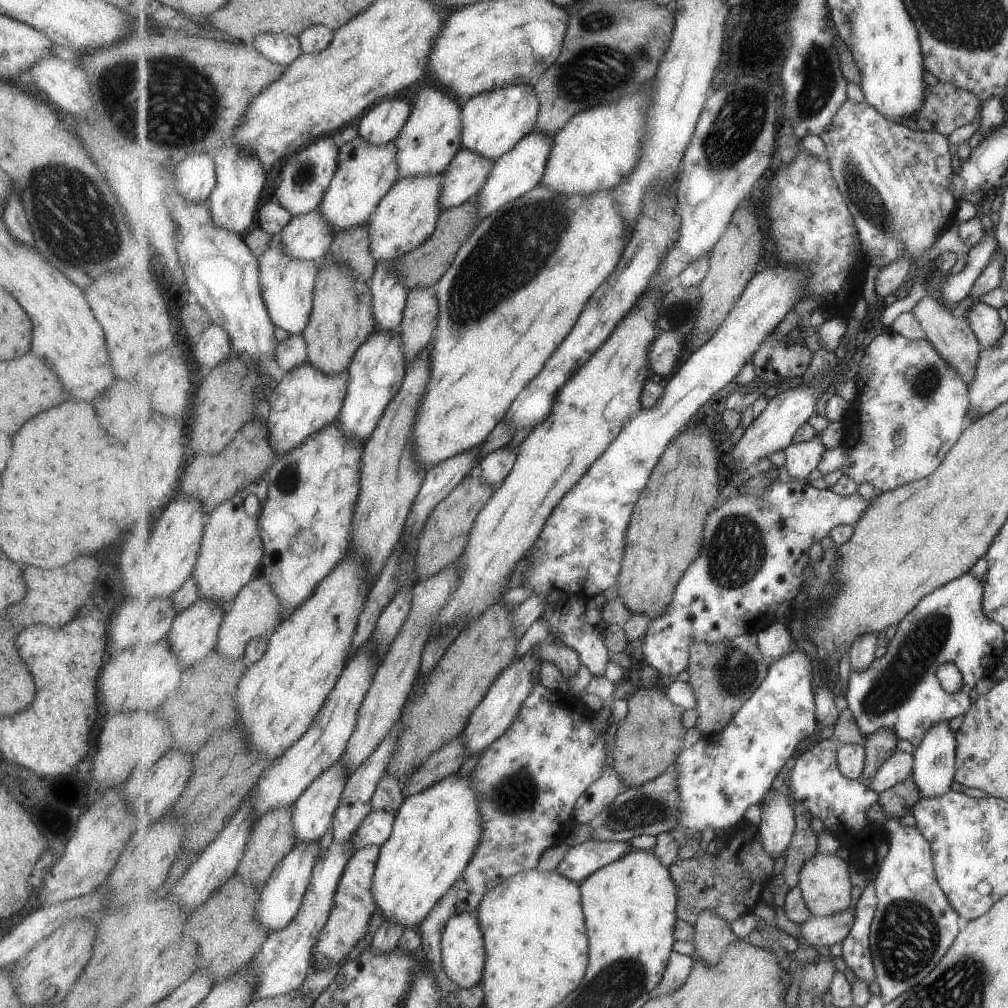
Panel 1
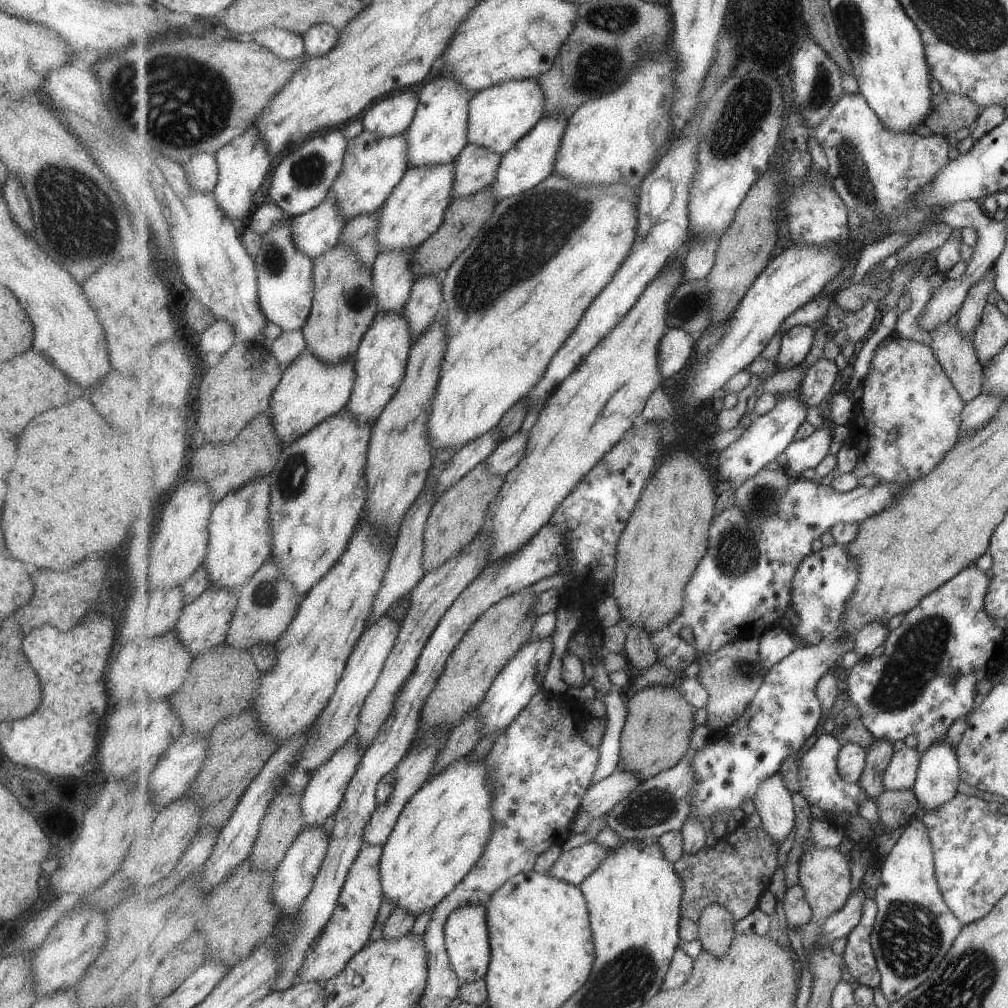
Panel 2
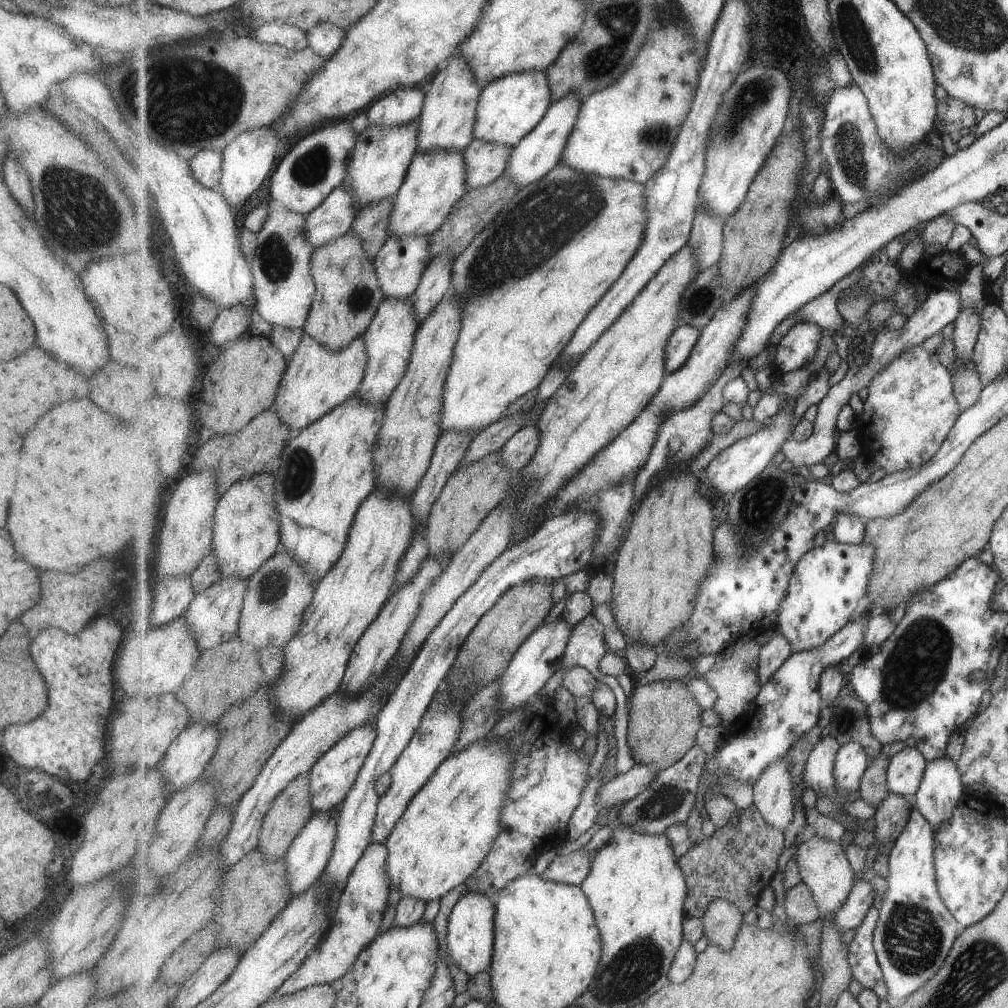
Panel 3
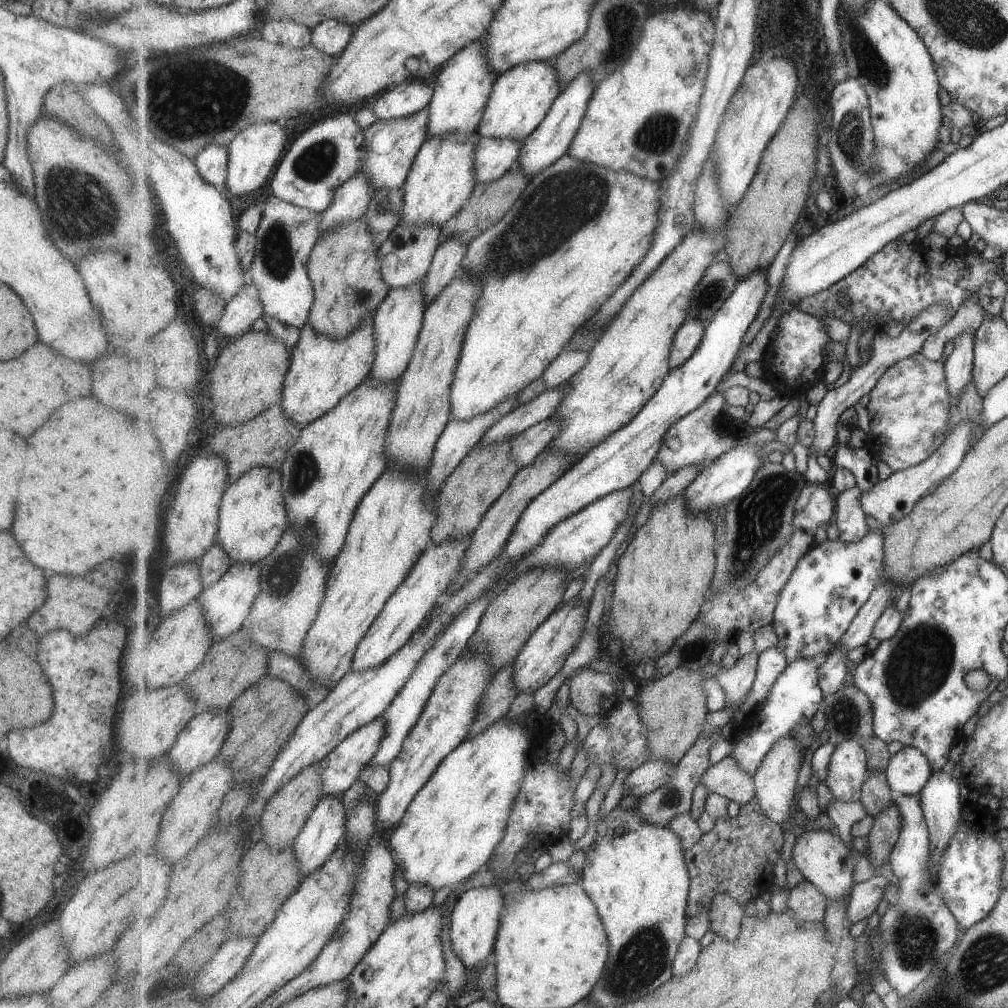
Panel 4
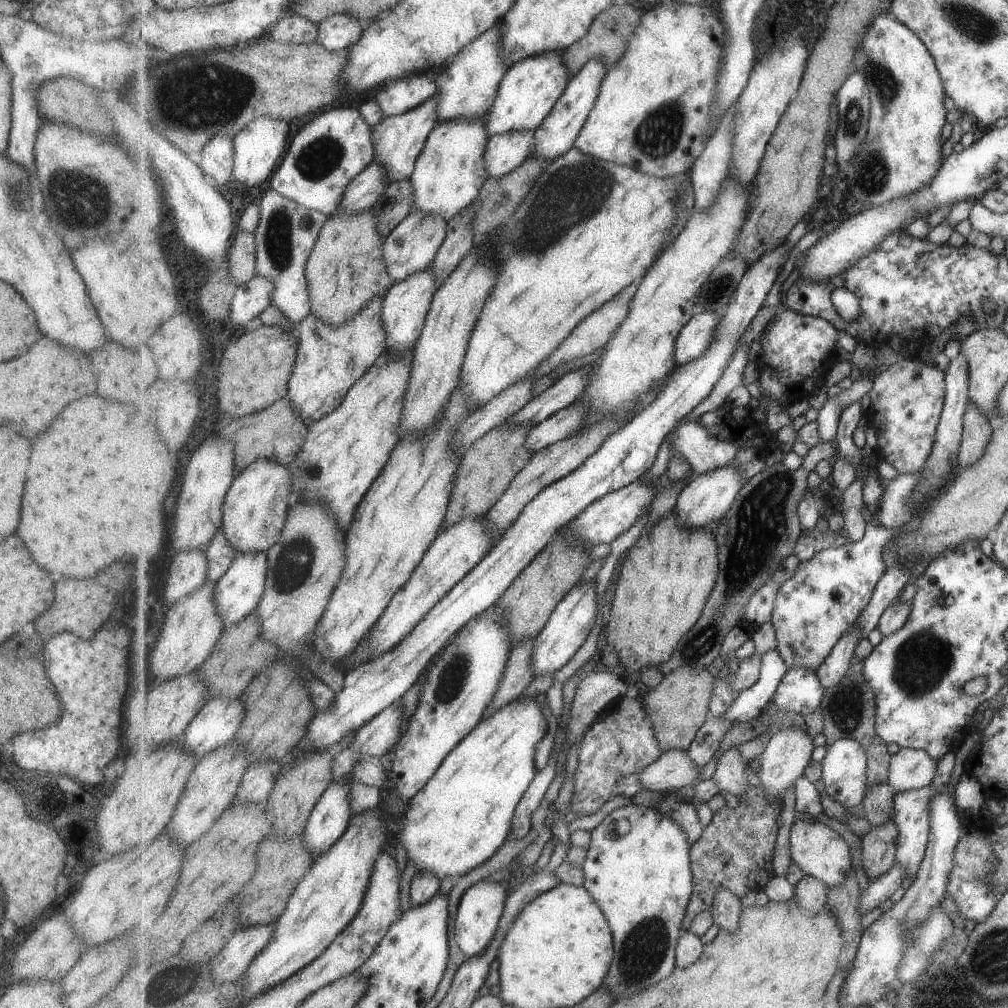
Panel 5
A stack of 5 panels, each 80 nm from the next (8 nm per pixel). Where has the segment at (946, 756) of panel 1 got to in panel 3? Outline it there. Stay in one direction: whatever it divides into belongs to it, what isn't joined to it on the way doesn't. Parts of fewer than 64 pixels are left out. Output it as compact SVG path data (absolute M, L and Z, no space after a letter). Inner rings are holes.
M945 755L928 760L920 790L913 796L916 808L929 820L934 831L951 816L963 796L959 768Z

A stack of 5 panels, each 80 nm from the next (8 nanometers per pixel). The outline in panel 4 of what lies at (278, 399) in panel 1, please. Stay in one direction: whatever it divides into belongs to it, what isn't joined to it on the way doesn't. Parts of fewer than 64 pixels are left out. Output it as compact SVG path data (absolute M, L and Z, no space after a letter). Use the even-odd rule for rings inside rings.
M369 316L353 334L335 340L317 332L307 323L301 330L301 340L291 350L292 365L285 378L283 410L288 417L306 427L340 405L341 400L361 385L371 373L375 363L375 317Z

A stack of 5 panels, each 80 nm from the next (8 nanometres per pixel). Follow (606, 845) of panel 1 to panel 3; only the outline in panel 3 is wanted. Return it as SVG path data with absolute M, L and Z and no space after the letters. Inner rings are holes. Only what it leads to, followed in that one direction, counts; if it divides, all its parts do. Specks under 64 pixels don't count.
M577 850L558 858L541 874L545 880L582 886L593 868L593 851Z

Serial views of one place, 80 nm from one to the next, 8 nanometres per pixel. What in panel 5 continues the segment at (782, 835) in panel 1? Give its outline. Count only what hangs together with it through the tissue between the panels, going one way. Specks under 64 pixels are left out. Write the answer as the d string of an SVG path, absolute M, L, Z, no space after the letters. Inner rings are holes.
M786 728L781 729L773 734L766 749L761 757L761 784L765 788L765 792L773 798L773 800L782 800L783 793L789 786L796 786L797 780L801 778L805 768L809 766L812 760L813 751L816 749L811 736L803 728Z

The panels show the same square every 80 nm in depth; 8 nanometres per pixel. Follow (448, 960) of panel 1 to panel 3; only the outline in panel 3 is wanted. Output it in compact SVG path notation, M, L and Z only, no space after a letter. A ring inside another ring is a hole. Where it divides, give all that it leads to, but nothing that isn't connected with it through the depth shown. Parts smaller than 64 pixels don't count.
M465 893L452 908L446 937L448 953L468 980L491 968L496 942L495 918L495 899L485 894Z

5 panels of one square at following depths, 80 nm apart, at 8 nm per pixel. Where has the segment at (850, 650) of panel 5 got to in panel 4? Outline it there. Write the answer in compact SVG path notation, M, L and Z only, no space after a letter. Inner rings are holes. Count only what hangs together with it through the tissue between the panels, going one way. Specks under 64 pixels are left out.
M837 648L819 668L820 686L824 696L831 696L831 694L837 693L849 673L852 673L852 666L847 660L847 654Z

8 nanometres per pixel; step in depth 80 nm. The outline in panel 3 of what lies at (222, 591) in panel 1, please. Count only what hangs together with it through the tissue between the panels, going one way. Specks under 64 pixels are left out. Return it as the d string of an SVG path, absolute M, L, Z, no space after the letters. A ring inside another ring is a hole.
M255 474L241 478L220 498L217 506L213 554L222 578L251 579L279 552L281 545L280 512L277 510L276 478L273 474Z

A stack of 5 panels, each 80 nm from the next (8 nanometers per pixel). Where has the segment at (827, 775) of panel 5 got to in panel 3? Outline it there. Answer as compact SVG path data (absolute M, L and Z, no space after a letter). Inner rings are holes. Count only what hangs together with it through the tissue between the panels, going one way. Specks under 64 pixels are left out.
M849 742L843 745L836 759L837 784L859 795L861 780L869 769L869 762L868 752L859 742Z

